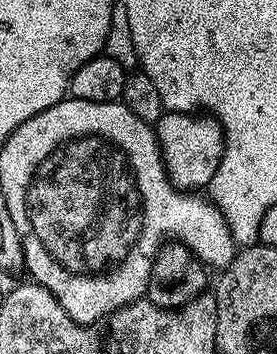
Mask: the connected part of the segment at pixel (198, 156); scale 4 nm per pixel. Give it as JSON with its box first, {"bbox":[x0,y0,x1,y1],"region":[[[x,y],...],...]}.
{"bbox":[155,113,224,191],"region":[[[169,113],[155,122],[156,140],[163,155],[168,178],[181,191],[207,188],[224,158],[224,130],[211,114]]]}

